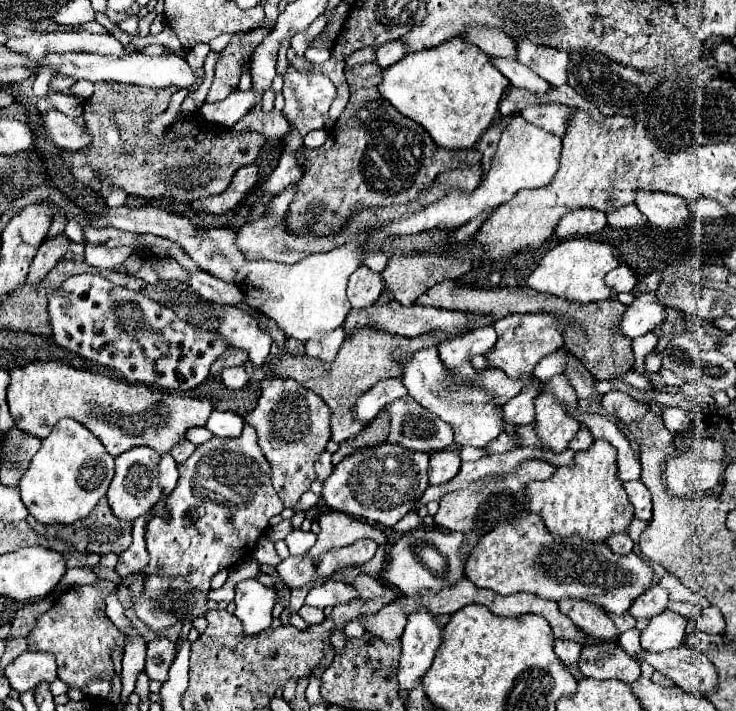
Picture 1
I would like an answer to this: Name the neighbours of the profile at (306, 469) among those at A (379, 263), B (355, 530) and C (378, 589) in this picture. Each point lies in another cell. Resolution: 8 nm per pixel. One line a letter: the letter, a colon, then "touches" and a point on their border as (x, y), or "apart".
A: apart
B: apart
C: apart

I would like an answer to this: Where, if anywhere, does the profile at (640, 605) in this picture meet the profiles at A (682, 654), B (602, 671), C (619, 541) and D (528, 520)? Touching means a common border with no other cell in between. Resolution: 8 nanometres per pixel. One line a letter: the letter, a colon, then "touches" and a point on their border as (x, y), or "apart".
A: apart
B: apart
C: apart
D: touches (638, 596)

